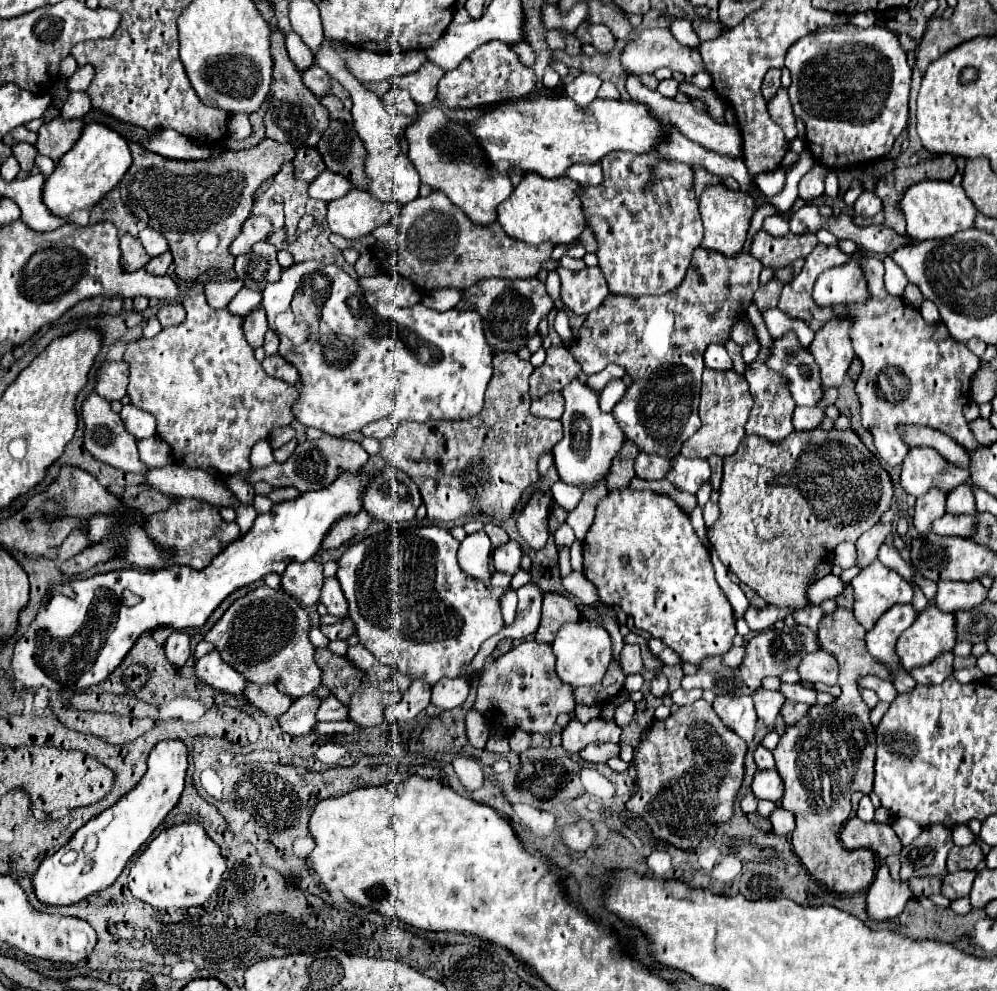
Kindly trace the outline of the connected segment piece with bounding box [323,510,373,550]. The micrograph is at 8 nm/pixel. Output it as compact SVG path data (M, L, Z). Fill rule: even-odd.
M363 510L363 514L355 514L355 518L343 518L343 522L339 522L339 526L335 526L335 530L331 532L331 538L327 538L327 542L323 542L323 550L339 548L353 536L365 532L371 522L373 522L373 516L365 510Z

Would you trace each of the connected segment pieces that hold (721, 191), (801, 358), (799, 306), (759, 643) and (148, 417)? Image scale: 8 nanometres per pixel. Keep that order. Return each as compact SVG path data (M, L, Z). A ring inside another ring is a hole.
M715 184L715 186L707 186L699 198L699 212L701 212L701 220L703 220L703 240L701 240L701 248L707 250L717 250L721 254L733 256L739 254L739 250L743 250L745 240L747 240L747 230L751 224L751 216L755 214L755 202L751 196L747 196L745 192L733 192L729 188L725 188L723 184Z
M787 332L783 338L773 340L765 364L787 382L789 392L799 406L817 406L823 396L819 366L795 332Z
M817 244L807 256L803 270L783 286L779 310L793 320L805 322L815 332L827 318L845 318L851 322L849 338L855 354L863 362L863 370L855 384L855 392L861 402L863 428L873 434L875 446L885 464L895 464L891 462L895 448L909 448L899 432L899 426L929 426L945 432L969 452L979 450L981 444L975 440L963 416L965 406L971 402L971 378L979 368L977 356L967 348L965 342L951 338L943 322L927 324L919 310L909 306L901 296L887 294L883 286L883 260L877 256L865 256L861 262L869 292L867 302L817 308L813 300L813 284L817 276L829 268L843 266L843 262L847 264L849 258L851 254L845 254L837 246Z
M793 624L793 626L785 626L783 630L765 630L759 634L753 634L753 638L747 642L747 652L743 658L743 664L739 668L721 668L721 670L697 670L697 674L693 676L683 676L681 680L681 688L691 690L691 688L703 688L703 690L713 690L715 694L725 694L735 692L735 694L747 694L751 696L759 686L761 680L767 676L781 676L787 668L797 668L797 664L801 662L801 658L809 652L819 650L819 638L817 638L817 630L811 630L809 626L801 626L801 624Z
M125 404L123 410L121 410L121 418L123 418L127 430L131 430L131 434L135 434L137 440L157 434L155 416L147 410L135 406L135 404Z

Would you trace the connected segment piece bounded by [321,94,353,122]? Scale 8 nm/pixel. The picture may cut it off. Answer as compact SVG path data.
M333 94L323 96L323 98L321 98L321 102L323 102L323 106L327 106L327 110L329 110L331 118L335 118L335 120L347 120L347 122L351 122L351 120L353 120L353 118L351 118L351 112L349 112L349 110L345 110L343 102L341 102L337 96L333 96Z

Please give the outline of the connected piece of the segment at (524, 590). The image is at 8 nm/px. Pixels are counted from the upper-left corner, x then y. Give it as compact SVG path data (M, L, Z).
M529 582L517 590L519 604L517 604L517 616L511 626L505 626L497 636L511 636L511 638L525 638L533 634L539 628L541 620L541 602L543 602L543 592L539 590L537 584Z

